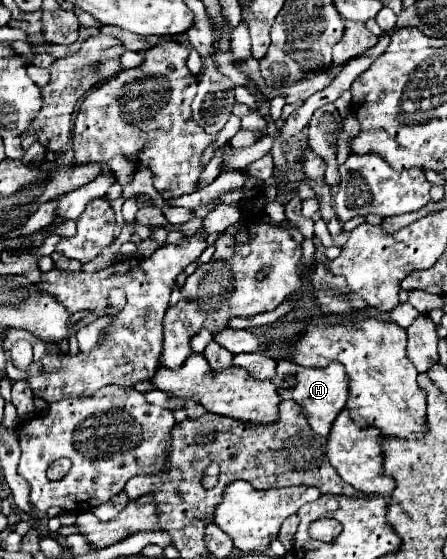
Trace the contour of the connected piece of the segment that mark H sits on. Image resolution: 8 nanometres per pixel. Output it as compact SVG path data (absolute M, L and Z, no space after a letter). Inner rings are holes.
M279 360L271 382L277 386L281 400L293 400L301 406L309 426L321 436L329 434L333 418L345 408L347 402L347 374L339 362L331 362L325 368L305 368L289 360Z

